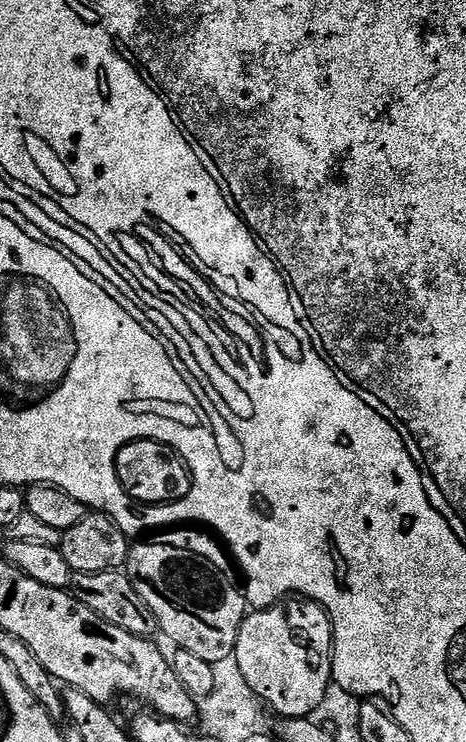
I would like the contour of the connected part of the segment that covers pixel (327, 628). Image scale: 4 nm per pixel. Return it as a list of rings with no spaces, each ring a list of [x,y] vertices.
[[[285,598],[270,608],[249,611],[245,616],[235,655],[250,690],[263,703],[268,703],[280,718],[308,718],[326,698],[326,688],[332,679],[332,619],[321,604],[307,598]]]

